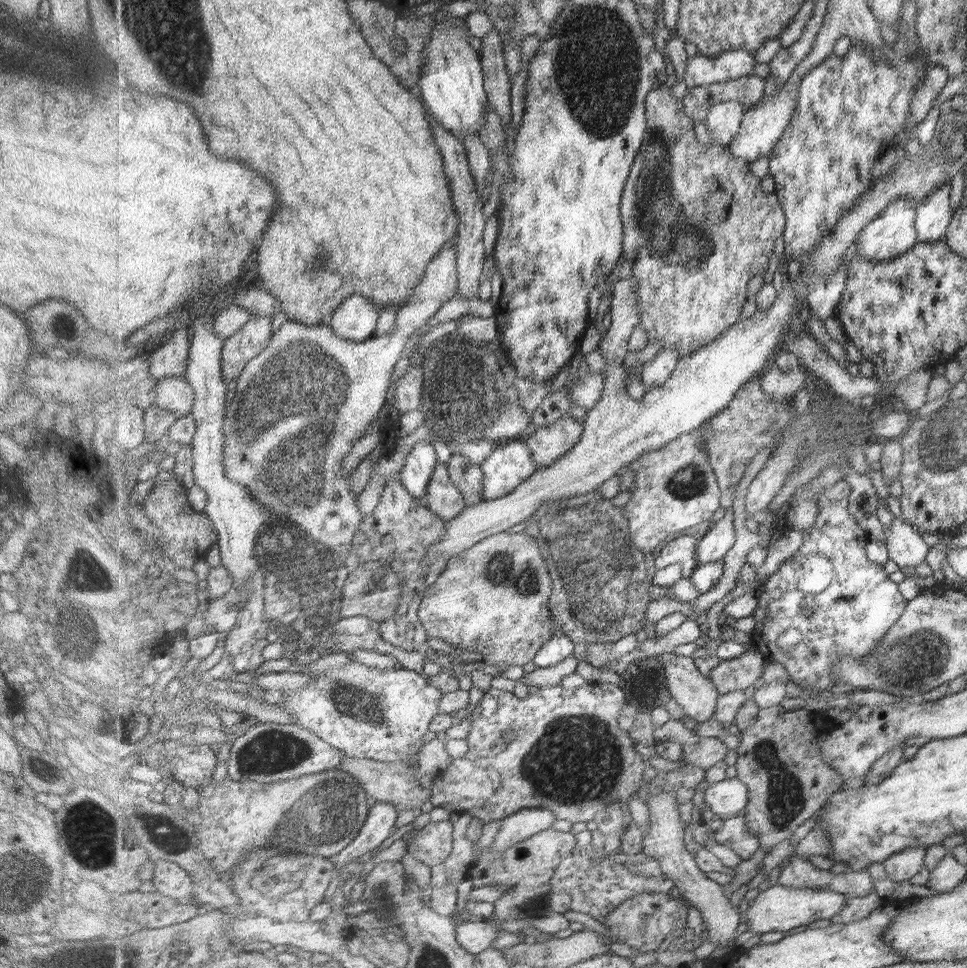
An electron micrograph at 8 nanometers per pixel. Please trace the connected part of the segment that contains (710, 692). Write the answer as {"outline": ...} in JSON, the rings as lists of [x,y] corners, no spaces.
{"outline":[[[677,656],[663,664],[668,690],[690,722],[707,722],[716,716],[720,692],[715,683],[699,672],[693,658]]]}

